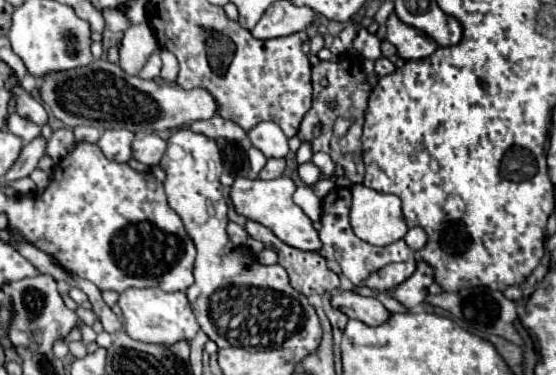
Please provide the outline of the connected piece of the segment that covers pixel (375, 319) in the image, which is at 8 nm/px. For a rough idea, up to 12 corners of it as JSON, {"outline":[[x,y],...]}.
{"outline":[[330,293],[334,309],[372,327],[390,311],[376,297]]}

